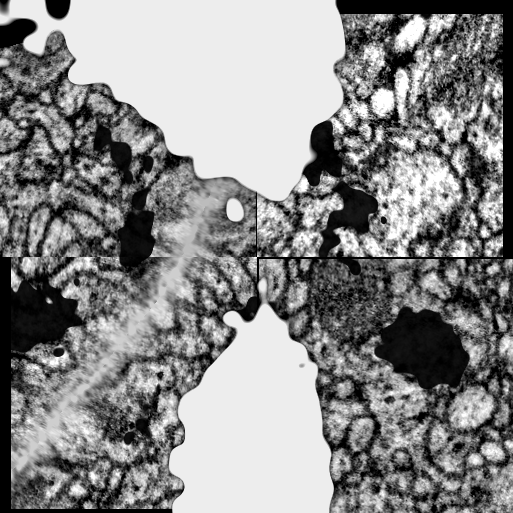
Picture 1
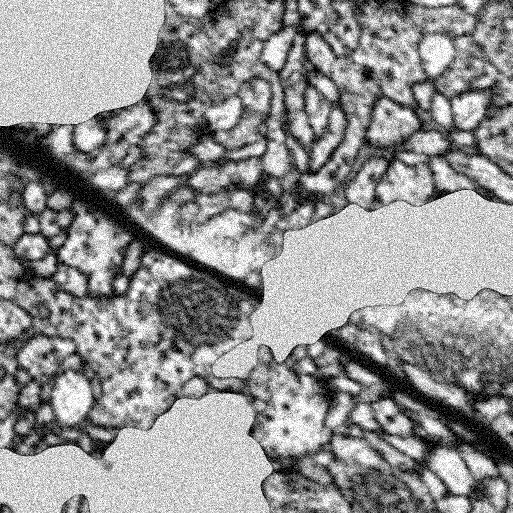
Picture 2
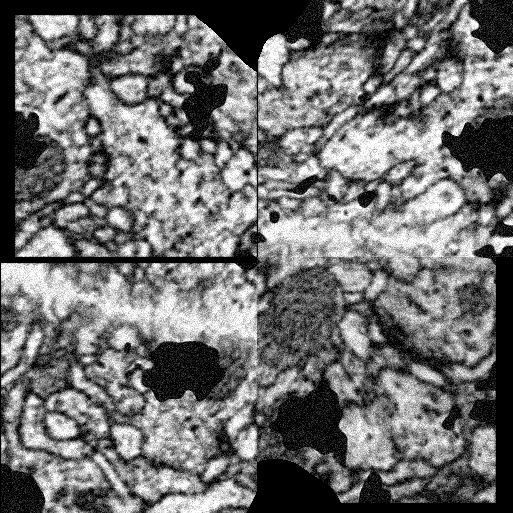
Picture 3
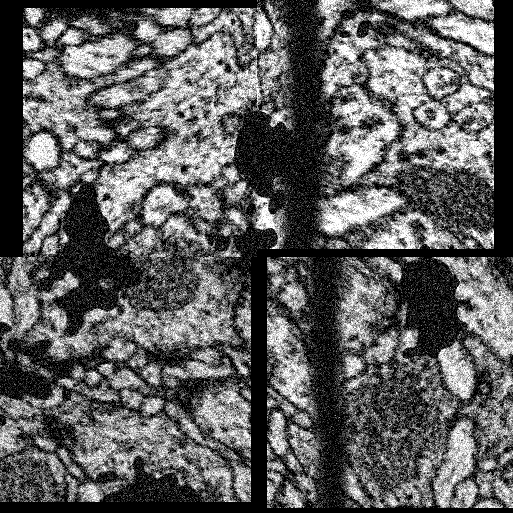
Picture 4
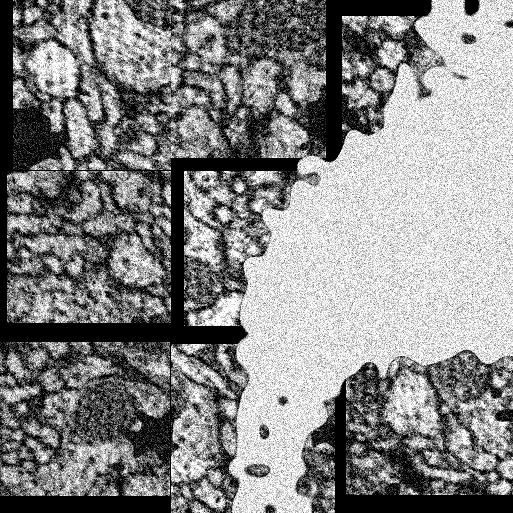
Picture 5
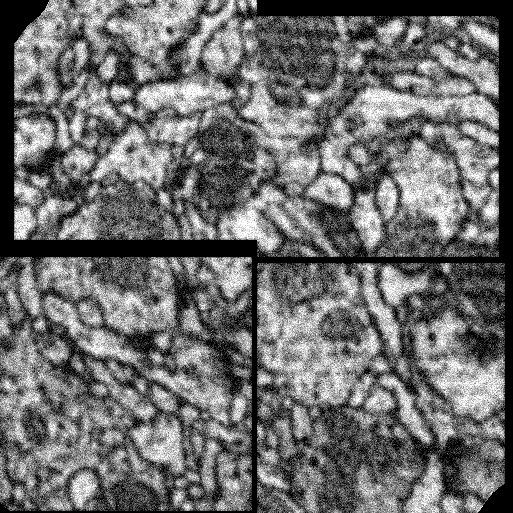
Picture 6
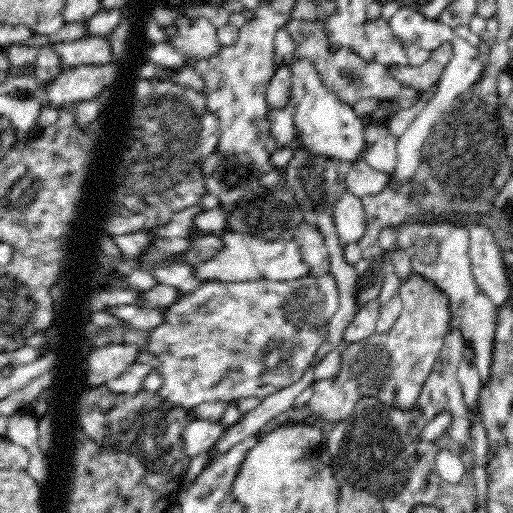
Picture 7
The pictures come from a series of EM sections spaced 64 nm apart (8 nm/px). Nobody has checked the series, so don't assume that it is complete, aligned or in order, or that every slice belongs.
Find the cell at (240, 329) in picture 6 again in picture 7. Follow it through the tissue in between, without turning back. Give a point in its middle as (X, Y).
(164, 294)

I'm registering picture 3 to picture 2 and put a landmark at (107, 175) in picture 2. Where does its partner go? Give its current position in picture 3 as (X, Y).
(166, 273)

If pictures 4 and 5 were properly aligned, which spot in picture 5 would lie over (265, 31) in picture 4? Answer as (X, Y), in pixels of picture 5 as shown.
(282, 67)

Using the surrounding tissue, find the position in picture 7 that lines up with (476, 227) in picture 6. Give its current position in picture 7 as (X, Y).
(402, 417)

